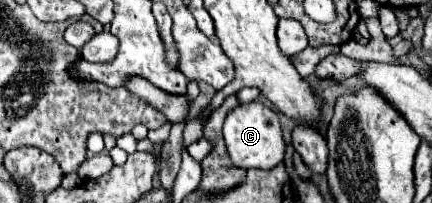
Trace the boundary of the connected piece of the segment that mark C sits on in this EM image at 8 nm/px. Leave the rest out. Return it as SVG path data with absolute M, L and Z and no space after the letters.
M261 102L241 104L233 112L229 112L229 118L225 120L225 126L223 126L223 134L225 134L229 156L233 164L239 168L271 170L277 164L281 164L285 158L285 140L283 140L277 112L273 112Z

